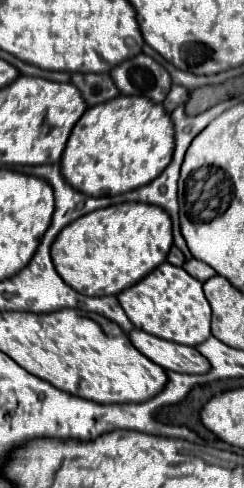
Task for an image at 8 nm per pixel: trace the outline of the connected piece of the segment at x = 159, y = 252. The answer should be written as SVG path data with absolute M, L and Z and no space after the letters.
M123 202L81 216L59 232L51 258L59 276L85 296L119 294L163 264L173 246L171 218L153 204Z

